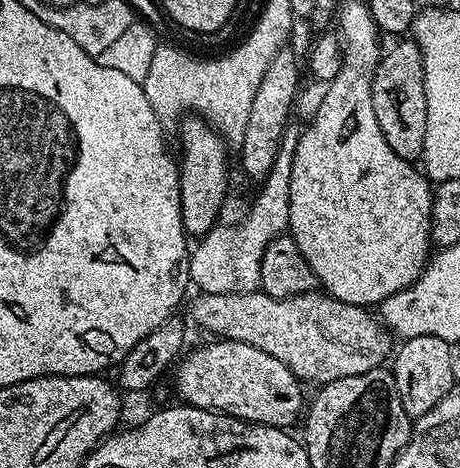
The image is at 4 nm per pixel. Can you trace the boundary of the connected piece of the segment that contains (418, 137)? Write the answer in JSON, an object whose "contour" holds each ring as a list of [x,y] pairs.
{"contour":[[[397,41],[390,51],[386,50],[377,60],[371,85],[371,105],[387,145],[395,149],[399,157],[410,161],[422,158],[427,137],[427,99],[423,81],[421,51],[412,41]]]}

